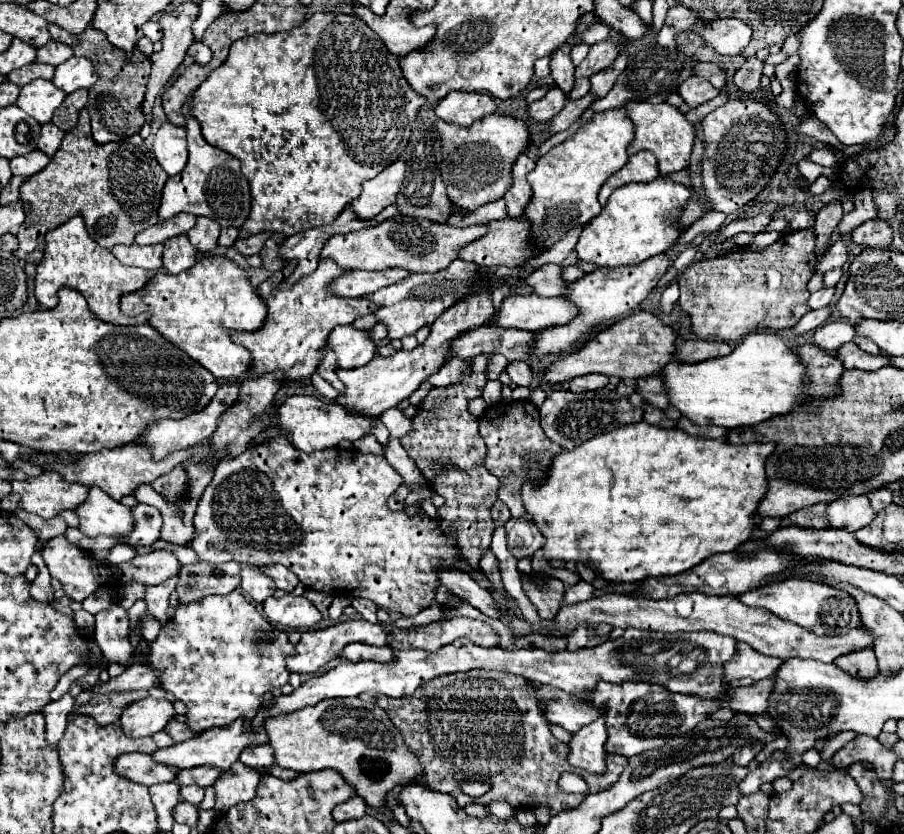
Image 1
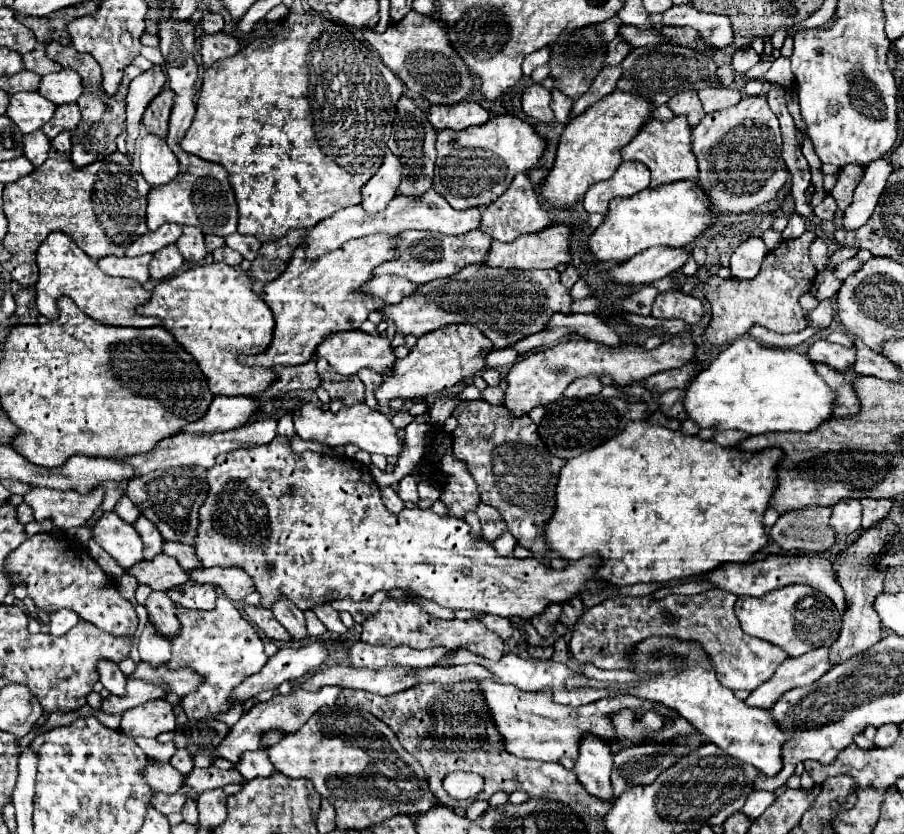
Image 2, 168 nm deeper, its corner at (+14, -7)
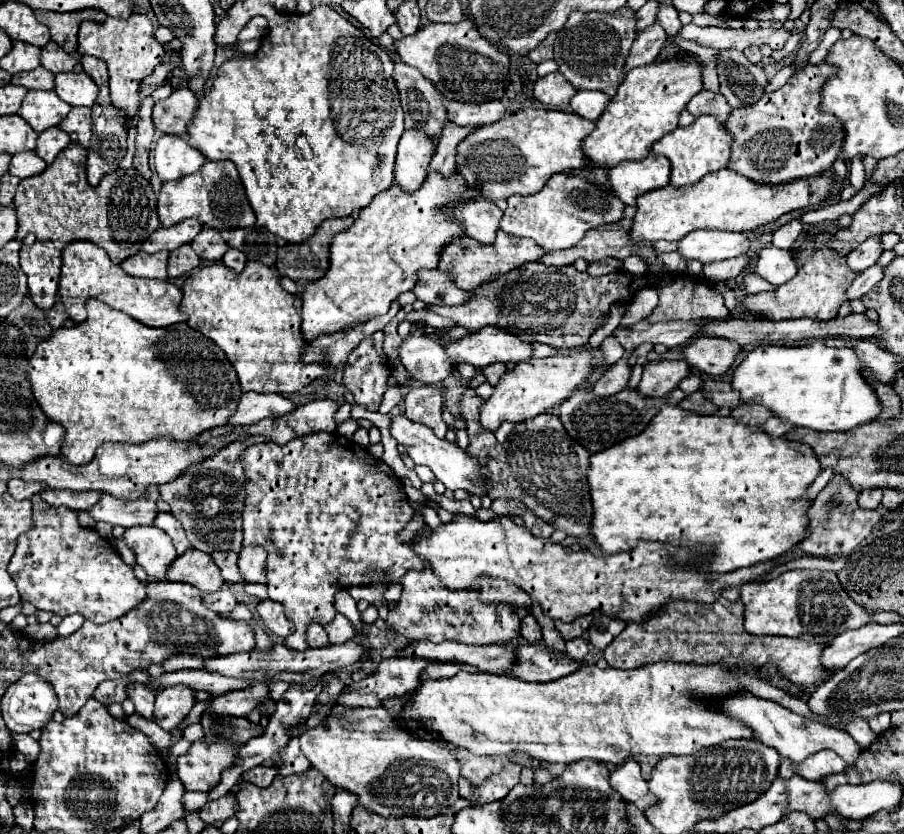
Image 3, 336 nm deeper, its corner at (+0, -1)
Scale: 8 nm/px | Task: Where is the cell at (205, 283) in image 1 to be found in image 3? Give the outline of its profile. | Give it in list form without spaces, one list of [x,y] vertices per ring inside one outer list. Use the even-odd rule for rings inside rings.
[[[247,262],[243,272],[235,272],[225,264],[211,264],[199,270],[193,270],[183,282],[183,300],[179,310],[187,314],[187,324],[207,338],[211,338],[229,358],[231,366],[237,372],[243,392],[279,392],[291,394],[301,390],[315,378],[325,374],[325,368],[319,364],[305,364],[301,356],[305,354],[307,342],[299,334],[299,310],[295,308],[293,294],[285,292],[279,284],[279,276],[265,264]]]

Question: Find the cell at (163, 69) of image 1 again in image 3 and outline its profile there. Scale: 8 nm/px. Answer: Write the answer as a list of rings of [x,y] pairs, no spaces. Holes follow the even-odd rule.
[[[145,96],[141,100],[141,108],[137,114],[137,152],[135,152],[135,160],[133,166],[137,168],[137,172],[145,178],[151,178],[151,170],[149,170],[149,150],[151,150],[151,140],[153,140],[153,120],[151,120],[151,110],[155,106],[153,96]]]

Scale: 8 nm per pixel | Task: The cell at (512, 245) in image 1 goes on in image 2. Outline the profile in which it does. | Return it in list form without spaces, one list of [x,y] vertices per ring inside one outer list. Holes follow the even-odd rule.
[[[555,224],[543,232],[531,234],[531,236],[519,236],[511,244],[503,242],[493,242],[489,254],[487,254],[487,266],[501,266],[501,268],[557,268],[561,264],[571,264],[573,258],[569,254],[569,244],[571,244],[571,226],[565,224]]]

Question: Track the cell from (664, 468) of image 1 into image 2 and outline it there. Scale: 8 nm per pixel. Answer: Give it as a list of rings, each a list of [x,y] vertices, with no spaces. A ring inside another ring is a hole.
[[[643,420],[629,422],[621,434],[607,440],[605,444],[583,452],[581,456],[567,460],[567,464],[561,468],[559,482],[557,482],[557,508],[553,518],[549,520],[545,534],[547,544],[551,548],[551,556],[559,556],[567,562],[575,562],[589,554],[599,554],[603,558],[603,566],[597,570],[597,574],[607,580],[613,586],[629,586],[637,582],[671,582],[671,580],[687,580],[695,576],[703,576],[707,572],[713,572],[721,564],[745,564],[767,544],[767,530],[763,524],[763,514],[769,508],[771,494],[777,486],[777,464],[781,462],[781,448],[769,448],[761,452],[741,452],[737,448],[723,448],[721,444],[713,440],[701,440],[699,436],[683,434],[681,430],[669,430],[665,426],[647,424]]]

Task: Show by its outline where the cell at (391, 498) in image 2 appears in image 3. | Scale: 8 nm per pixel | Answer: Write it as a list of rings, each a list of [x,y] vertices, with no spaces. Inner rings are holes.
[[[411,502],[411,506],[413,506],[415,510],[421,510],[423,520],[425,520],[425,524],[430,528],[437,528],[439,524],[441,524],[439,514],[437,514],[431,506],[421,506],[421,504],[417,504],[417,502]]]

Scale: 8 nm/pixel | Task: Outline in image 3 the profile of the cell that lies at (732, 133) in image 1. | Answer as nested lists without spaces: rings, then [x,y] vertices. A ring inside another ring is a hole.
[[[821,62],[807,66],[801,74],[789,78],[789,82],[775,92],[765,94],[759,102],[731,110],[723,128],[733,136],[729,170],[757,182],[757,184],[789,184],[799,178],[823,174],[839,156],[839,142],[843,132],[835,126],[831,114],[819,110],[821,86],[835,72],[835,66]]]

